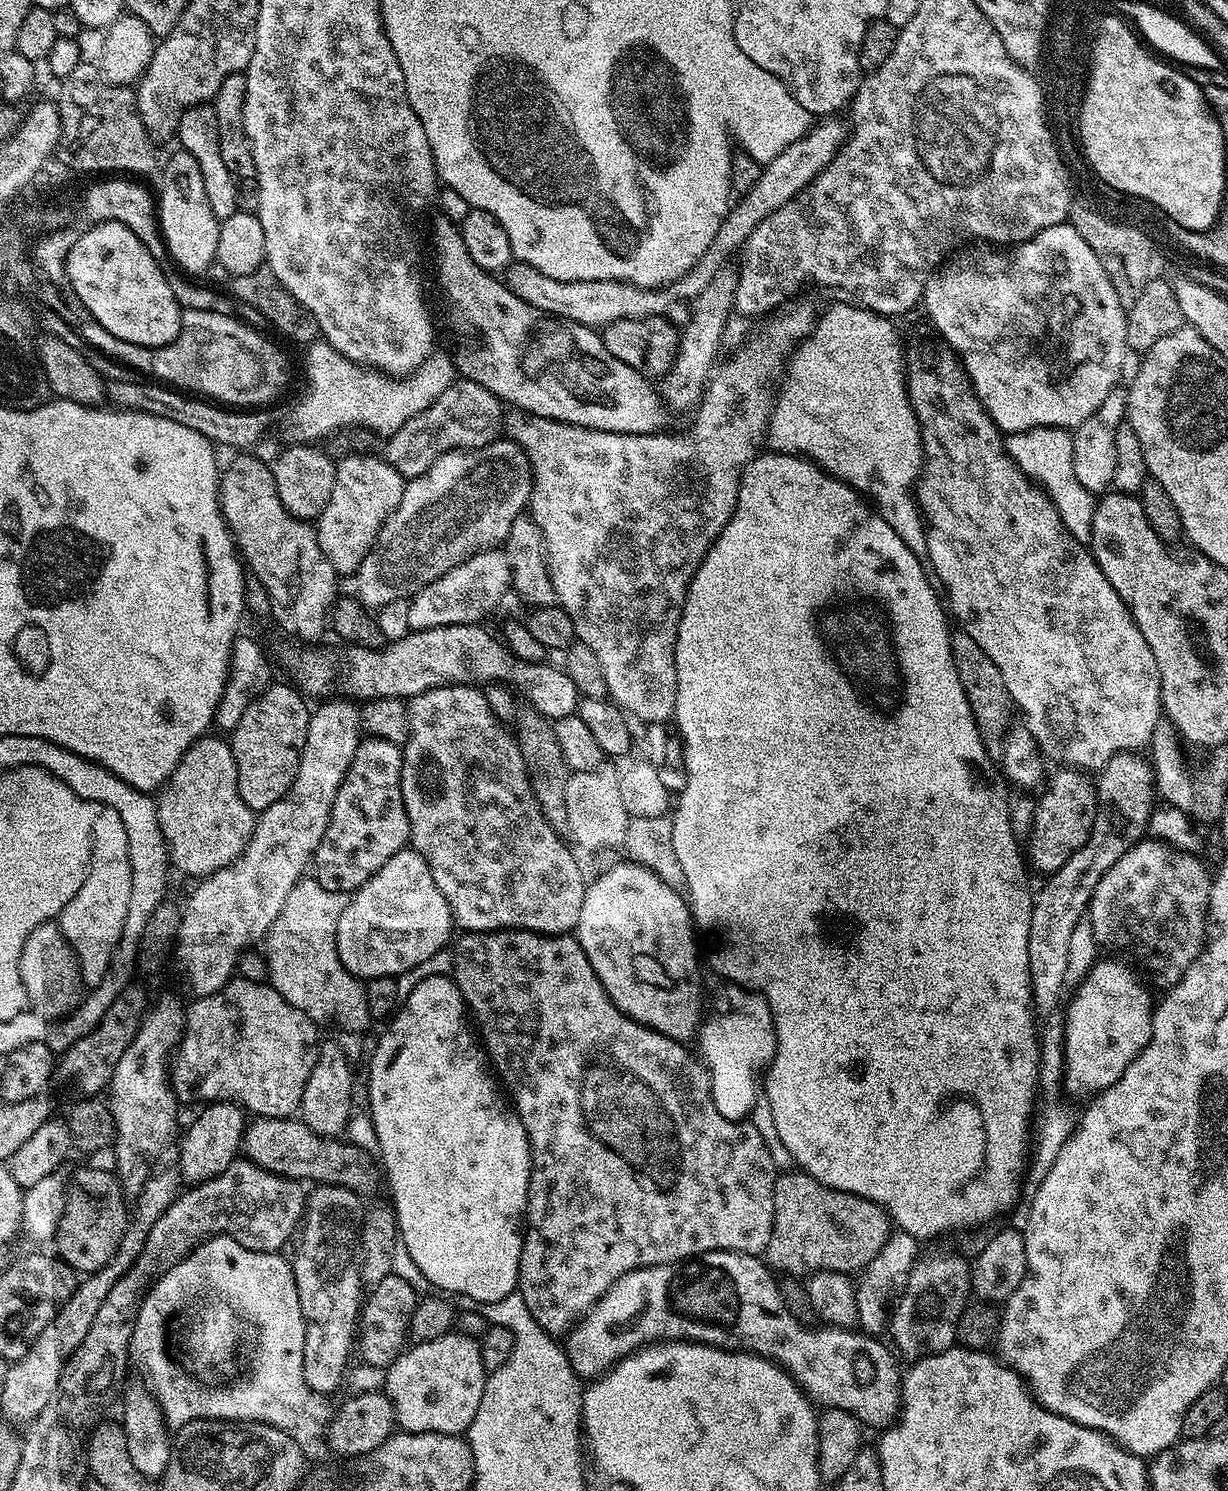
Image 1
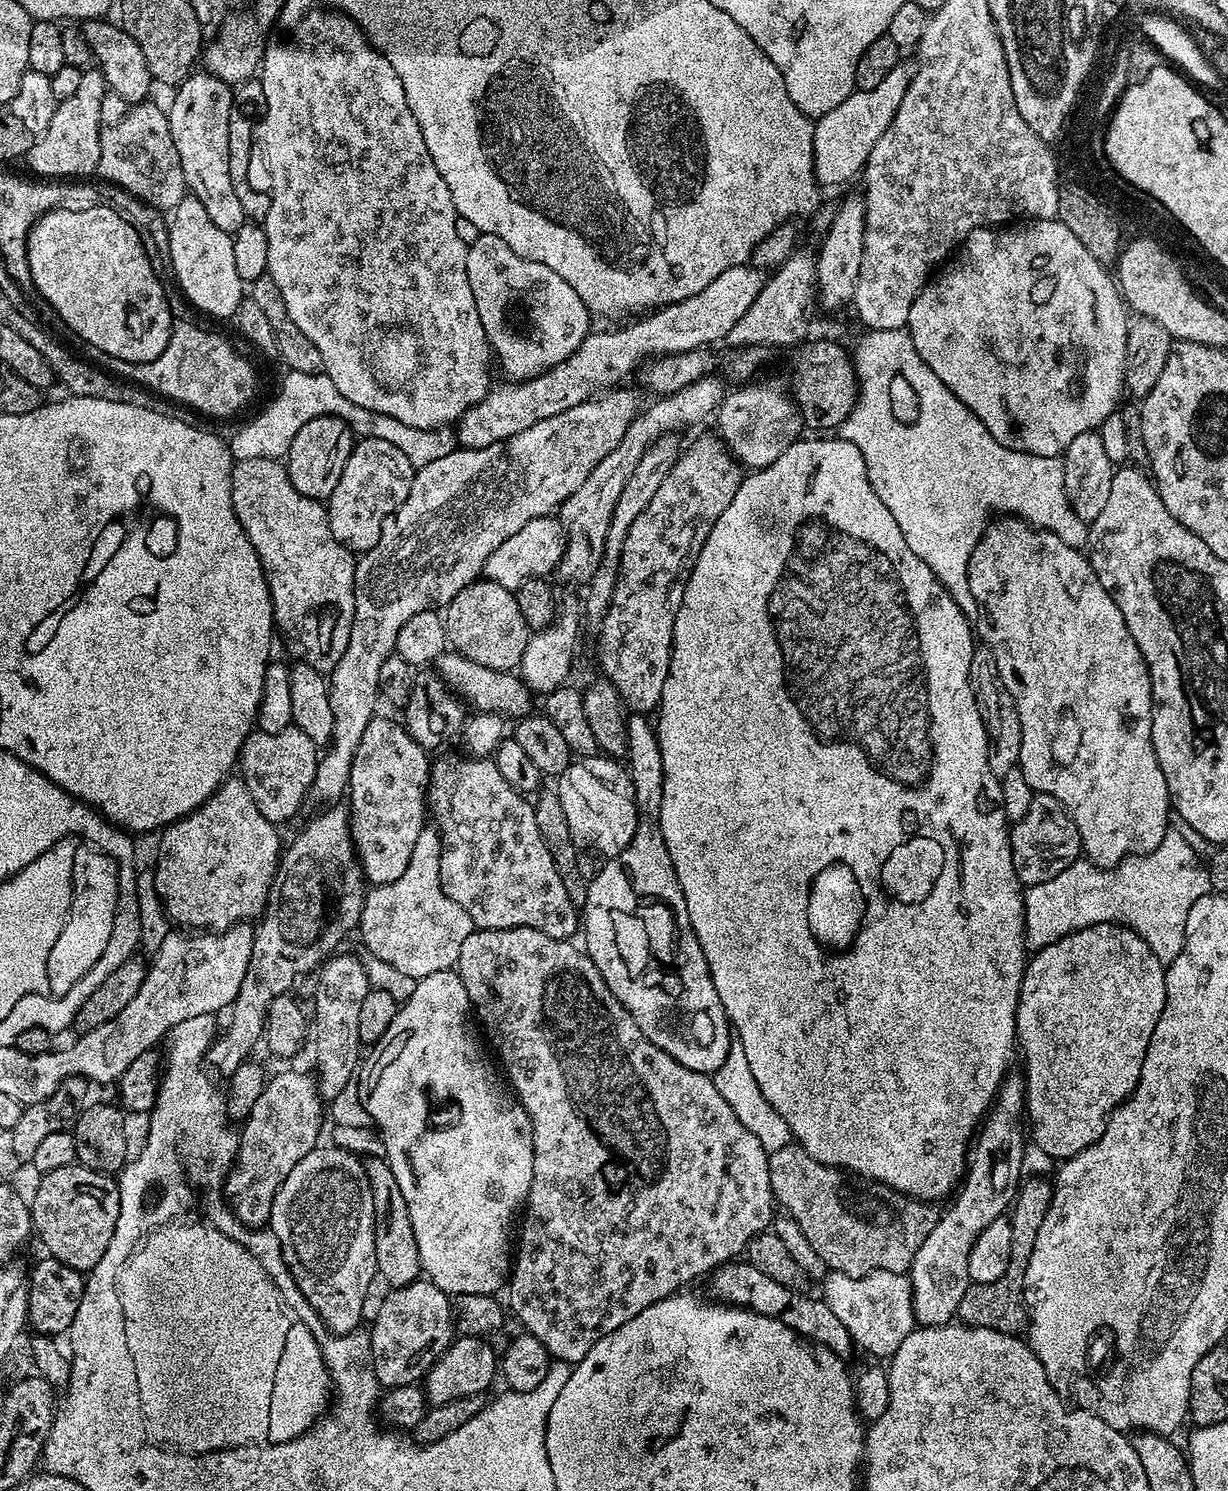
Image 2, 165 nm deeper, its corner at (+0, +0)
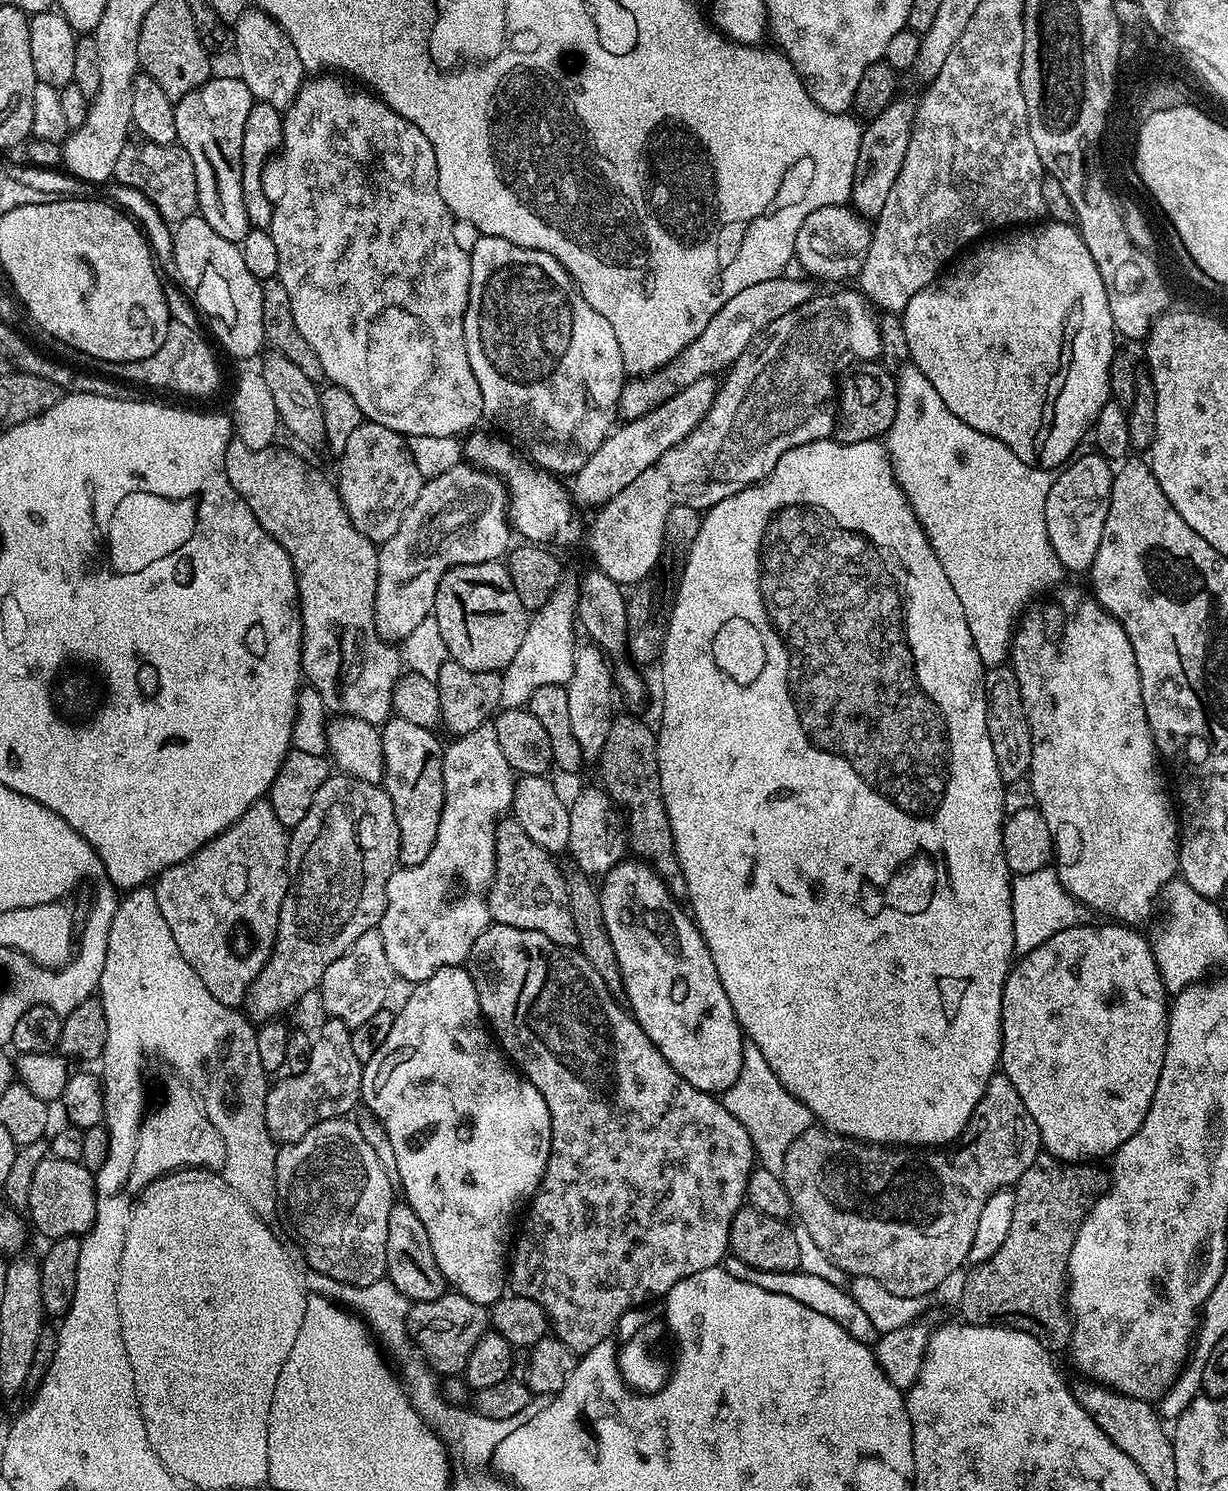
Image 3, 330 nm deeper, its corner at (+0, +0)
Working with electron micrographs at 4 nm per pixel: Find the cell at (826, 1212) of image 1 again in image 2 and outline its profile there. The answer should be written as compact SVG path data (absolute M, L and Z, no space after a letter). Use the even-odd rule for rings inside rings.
M793 1142L782 1146L782 1150L771 1153L768 1157L770 1166L770 1186L775 1203L786 1210L787 1215L798 1222L802 1234L810 1241L810 1246L818 1253L818 1258L826 1262L829 1269L841 1272L845 1276L864 1277L874 1271L892 1271L904 1274L911 1269L914 1256L930 1230L934 1230L938 1219L931 1203L914 1200L903 1192L894 1192L890 1188L875 1182L865 1183L865 1196L856 1188L851 1188L844 1179L845 1173L839 1168L831 1168L829 1164L818 1162L806 1154L806 1150Z

